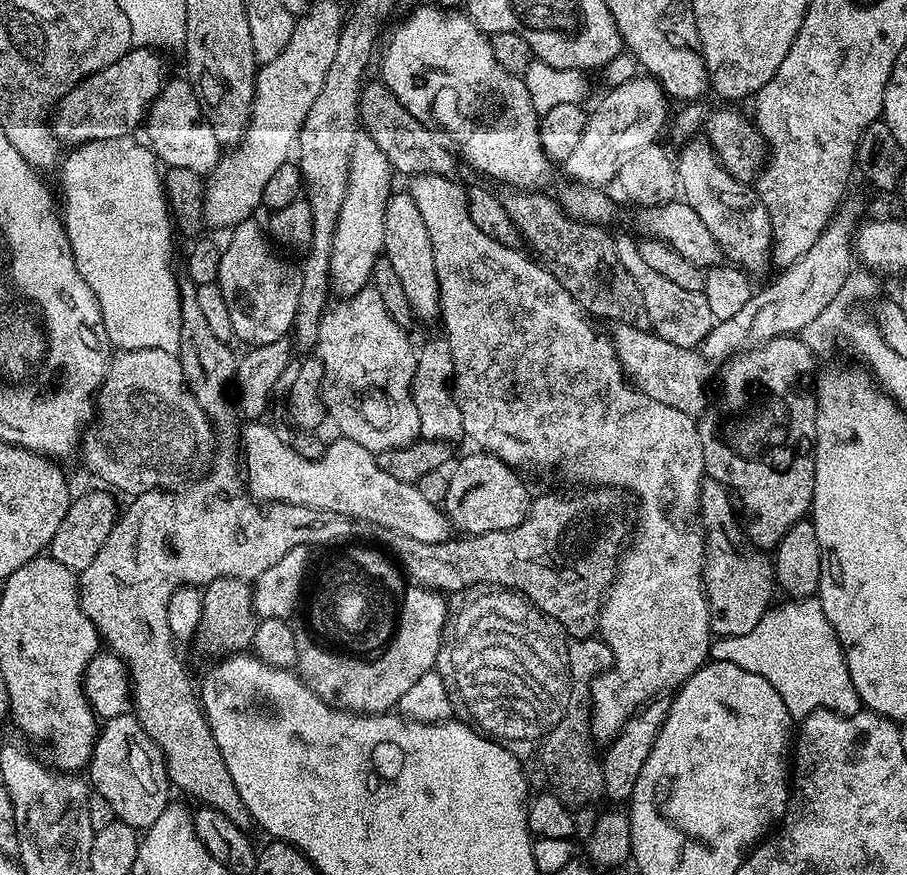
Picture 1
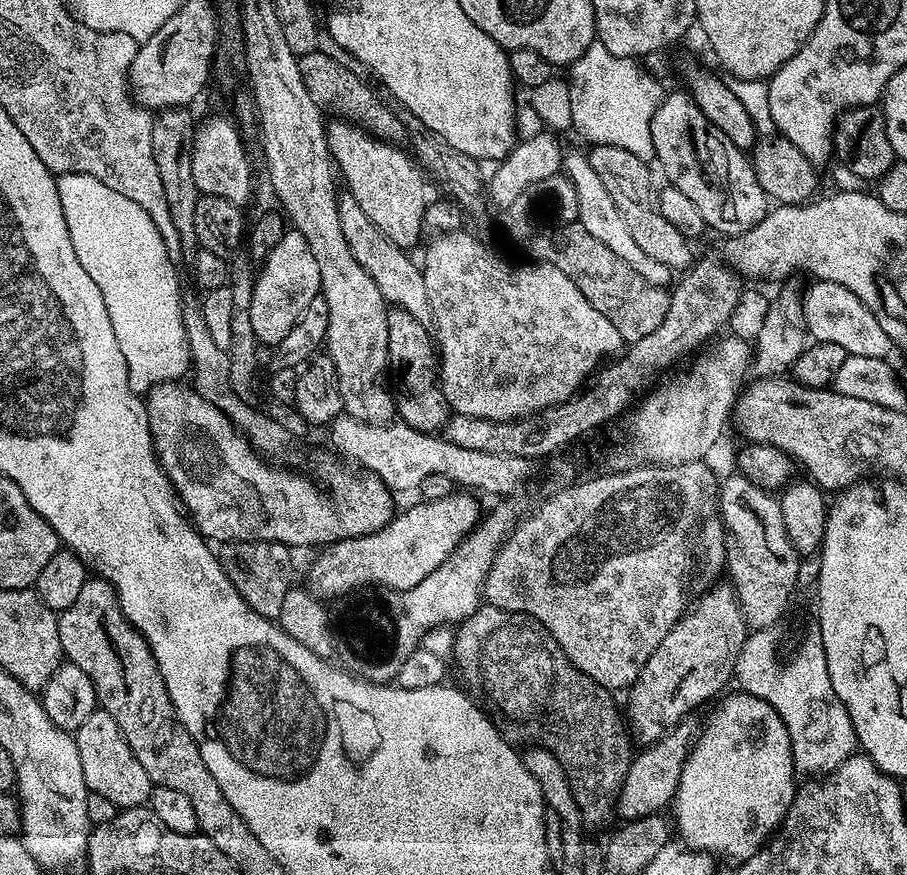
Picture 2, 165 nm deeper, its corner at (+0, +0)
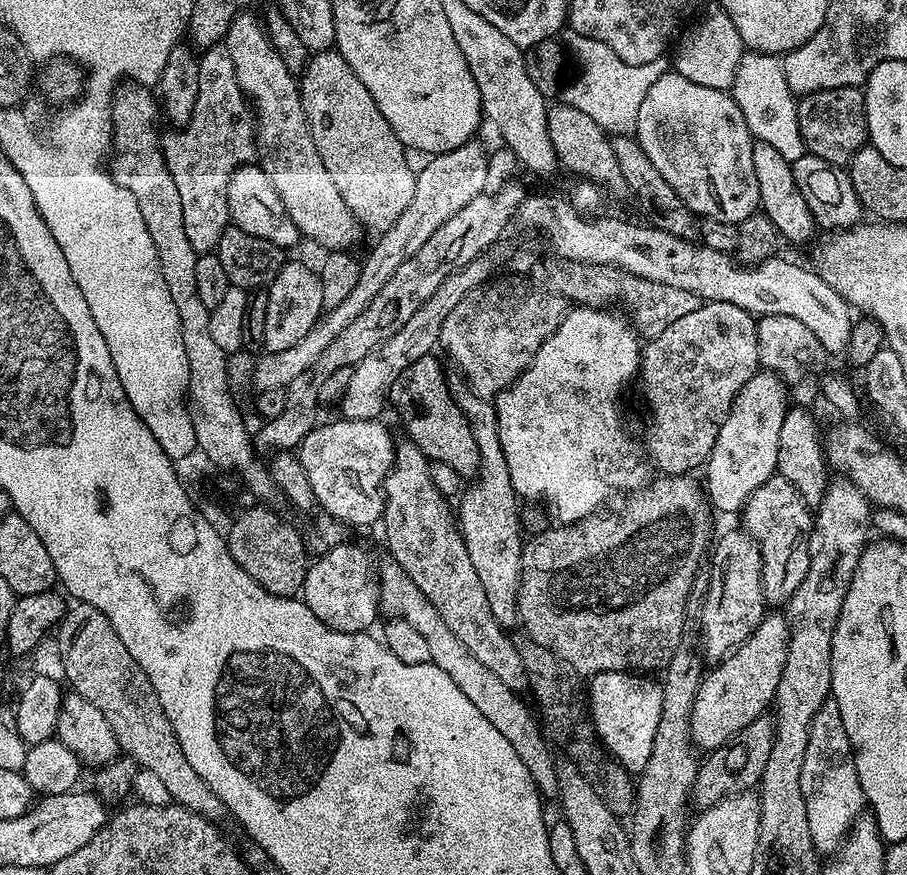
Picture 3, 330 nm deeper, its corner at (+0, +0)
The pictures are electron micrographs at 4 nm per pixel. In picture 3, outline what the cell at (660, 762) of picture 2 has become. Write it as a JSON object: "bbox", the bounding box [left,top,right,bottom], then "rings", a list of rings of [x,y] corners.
{"bbox":[692,615,788,750],"rings":[[[765,615],[764,621],[723,660],[715,665],[712,673],[705,675],[692,711],[692,742],[700,750],[721,748],[734,734],[738,734],[750,722],[769,711],[776,699],[778,678],[782,678],[782,666],[786,666],[788,640],[787,615]]]}

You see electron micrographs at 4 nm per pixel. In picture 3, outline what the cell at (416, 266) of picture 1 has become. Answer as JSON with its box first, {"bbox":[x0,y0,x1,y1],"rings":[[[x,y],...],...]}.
{"bbox":[298,50,416,233],"rings":[[[335,50],[315,53],[305,66],[298,83],[302,110],[306,114],[314,146],[318,146],[318,154],[322,154],[322,166],[326,166],[330,178],[334,178],[334,186],[338,186],[346,206],[350,206],[365,229],[376,228],[377,233],[382,233],[394,226],[402,210],[410,206],[410,198],[414,198],[416,172],[408,165],[409,153],[394,134],[390,122],[382,118],[382,110],[378,110],[374,98],[370,98],[370,90],[362,86],[358,74],[350,70],[346,58],[342,58]]]}

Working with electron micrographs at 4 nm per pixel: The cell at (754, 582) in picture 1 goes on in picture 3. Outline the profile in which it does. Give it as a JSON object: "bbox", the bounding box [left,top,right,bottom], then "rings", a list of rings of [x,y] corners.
{"bbox":[742,475,814,605],"rings":[[[780,475],[771,476],[750,498],[742,509],[742,527],[751,534],[756,545],[760,547],[760,577],[765,601],[769,605],[787,605],[788,600],[802,586],[806,570],[810,566],[808,539],[814,523],[813,513],[808,503]]]}

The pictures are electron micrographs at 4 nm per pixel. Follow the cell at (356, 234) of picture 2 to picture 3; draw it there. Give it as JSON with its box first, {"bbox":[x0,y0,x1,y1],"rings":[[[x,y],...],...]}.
{"bbox":[222,10,362,252],"rings":[[[252,10],[237,12],[230,22],[230,30],[226,30],[222,46],[230,54],[230,62],[234,62],[238,86],[242,86],[254,109],[259,167],[264,169],[266,178],[274,182],[274,190],[278,190],[278,198],[282,198],[282,206],[286,206],[286,214],[290,214],[294,226],[298,226],[301,237],[308,239],[309,236],[328,252],[355,249],[362,225],[350,206],[346,206],[326,166],[322,166],[322,154],[318,154],[318,146],[314,146],[302,110],[297,77],[292,76],[282,58],[278,58],[278,50],[274,50],[264,31],[261,17],[257,13],[255,16]]]}

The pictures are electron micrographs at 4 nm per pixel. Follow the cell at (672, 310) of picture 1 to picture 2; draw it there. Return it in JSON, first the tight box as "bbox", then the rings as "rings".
{"bbox":[562,151,674,289],"rings":[[[569,151],[564,157],[562,168],[568,177],[568,181],[571,182],[576,191],[578,222],[589,234],[594,234],[594,238],[598,238],[598,242],[602,242],[605,246],[610,246],[610,250],[614,250],[614,254],[618,254],[618,258],[622,258],[630,267],[638,270],[638,274],[642,274],[642,278],[646,278],[646,282],[650,282],[659,288],[667,289],[674,280],[672,269],[662,266],[662,262],[654,262],[654,258],[650,258],[634,243],[634,237],[630,235],[630,230],[626,227],[622,213],[618,210],[618,206],[614,206],[614,202],[610,199],[610,194],[606,190],[606,185],[602,182],[602,178],[598,174],[594,174],[587,155],[583,151]]]}

